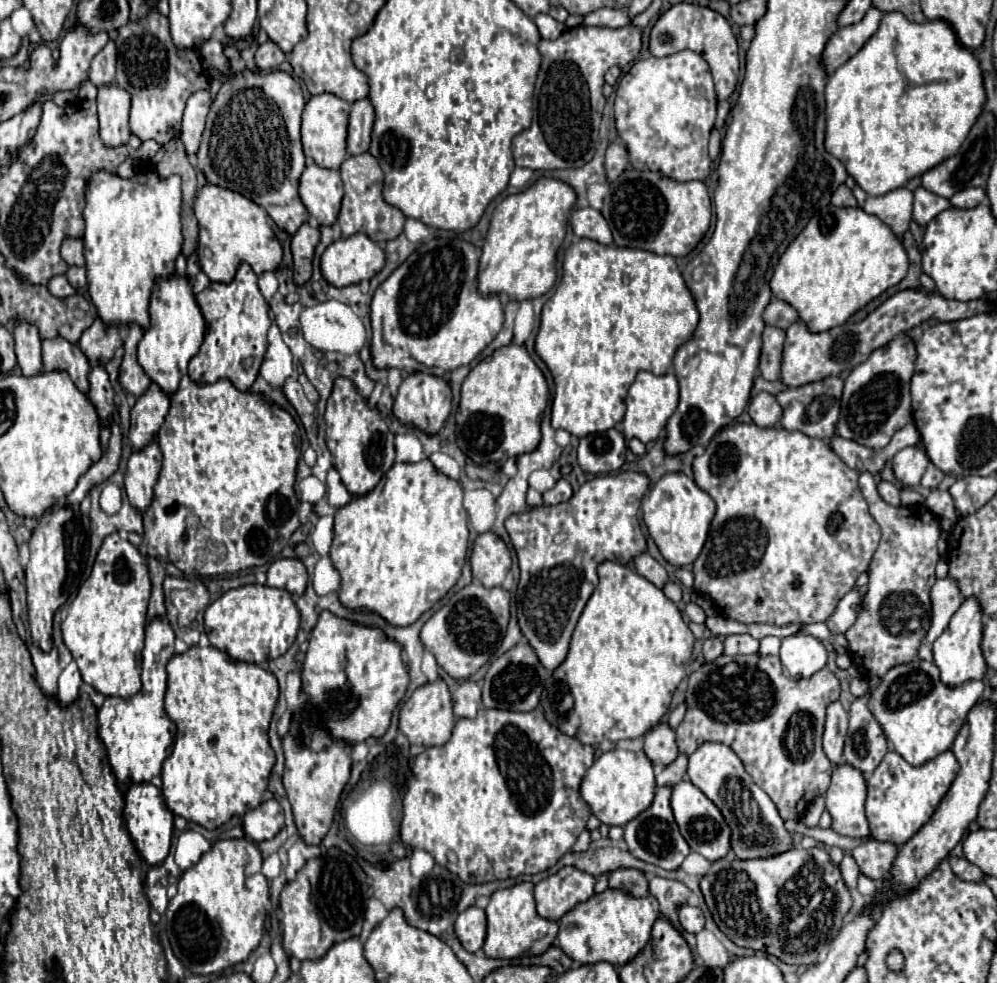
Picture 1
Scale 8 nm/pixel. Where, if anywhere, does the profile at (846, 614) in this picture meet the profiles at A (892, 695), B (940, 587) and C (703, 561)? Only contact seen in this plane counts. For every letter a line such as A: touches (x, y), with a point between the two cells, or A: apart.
A: apart
B: apart
C: touches (838, 603)

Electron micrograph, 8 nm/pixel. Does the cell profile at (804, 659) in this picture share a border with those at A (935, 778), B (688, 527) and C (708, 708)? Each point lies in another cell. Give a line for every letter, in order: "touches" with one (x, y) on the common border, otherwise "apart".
A: apart
B: apart
C: touches (797, 677)

